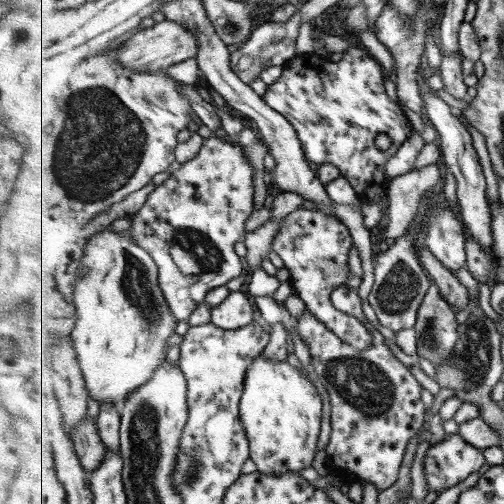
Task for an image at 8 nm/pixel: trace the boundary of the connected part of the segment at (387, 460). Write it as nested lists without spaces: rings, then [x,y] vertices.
[[[343,286],[338,288],[332,293],[331,302],[337,310],[359,320],[373,336],[373,346],[363,352],[345,347],[342,339],[335,335],[335,332],[329,330],[307,310],[299,319],[294,319],[285,306],[281,307],[269,296],[256,296],[254,300],[262,320],[269,325],[283,324],[288,333],[294,331],[299,334],[299,338],[309,348],[312,366],[321,384],[327,390],[328,400],[331,404],[331,432],[330,442],[326,448],[326,464],[342,477],[348,477],[347,482],[370,481],[379,492],[390,489],[399,478],[399,468],[403,466],[403,458],[405,458],[405,452],[407,452],[413,436],[424,428],[423,424],[426,424],[427,408],[423,404],[423,386],[415,380],[411,370],[391,352],[391,348],[385,344],[385,336],[363,314],[363,298],[357,294],[357,288],[344,288]]]

